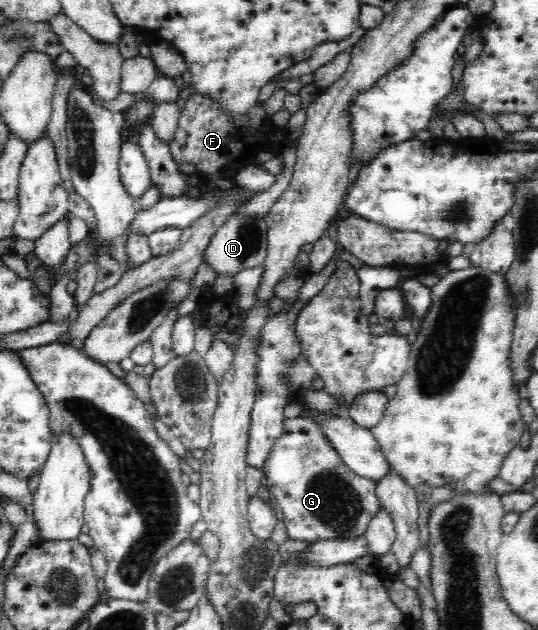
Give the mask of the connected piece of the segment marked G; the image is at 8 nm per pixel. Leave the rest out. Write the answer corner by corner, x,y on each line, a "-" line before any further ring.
299,415
283,422
282,435
270,450
263,472
267,477
266,487
283,511
283,521
286,524
289,539
315,544
324,540
350,541
363,537
370,518
373,518
382,506
376,495
376,484
367,478
355,475
345,466
342,458
337,455
337,451
329,445
320,426
317,426
317,422
311,417

